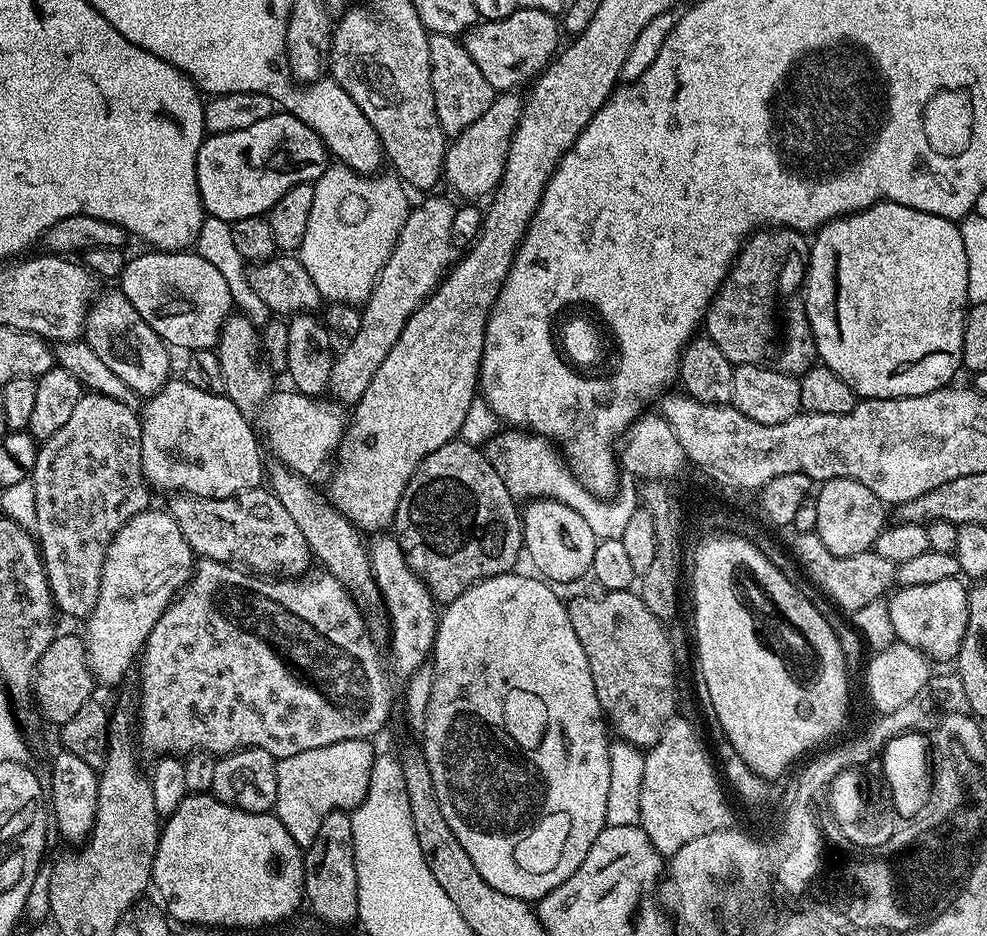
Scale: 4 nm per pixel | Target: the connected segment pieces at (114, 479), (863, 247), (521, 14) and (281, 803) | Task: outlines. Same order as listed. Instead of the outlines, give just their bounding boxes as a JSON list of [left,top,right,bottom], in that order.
[[30,392,150,618],[802,200,970,400],[462,7,562,94],[274,740,377,850]]

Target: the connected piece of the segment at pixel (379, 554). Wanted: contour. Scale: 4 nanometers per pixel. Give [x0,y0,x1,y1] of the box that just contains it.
[370,534,438,674]

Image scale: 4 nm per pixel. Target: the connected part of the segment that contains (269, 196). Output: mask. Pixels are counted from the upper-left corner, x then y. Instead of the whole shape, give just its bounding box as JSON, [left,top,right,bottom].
[196,111,330,222]

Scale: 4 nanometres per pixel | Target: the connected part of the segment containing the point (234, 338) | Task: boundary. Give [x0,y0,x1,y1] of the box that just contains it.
[214,314,274,414]

